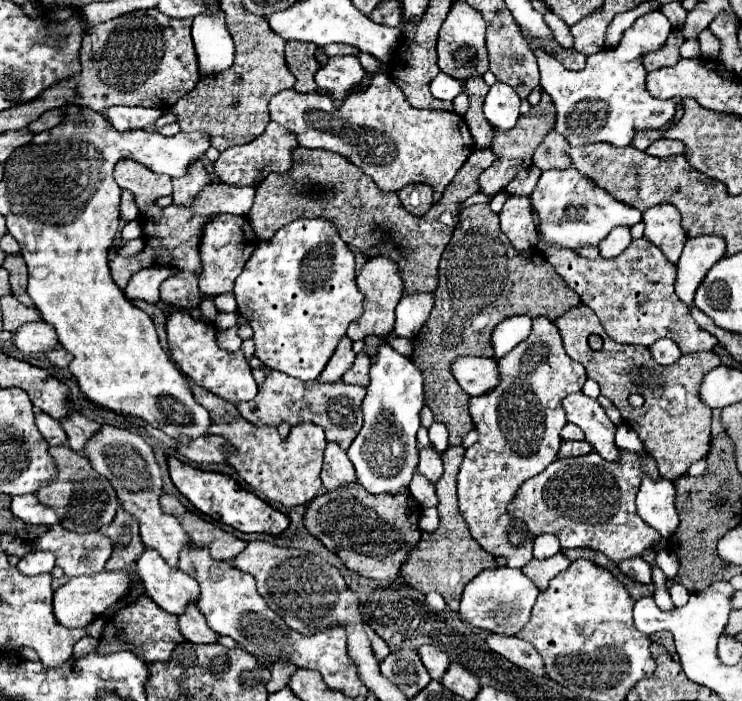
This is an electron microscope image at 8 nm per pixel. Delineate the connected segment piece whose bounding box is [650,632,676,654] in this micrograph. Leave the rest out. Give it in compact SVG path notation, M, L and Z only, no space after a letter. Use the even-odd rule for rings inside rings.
M658 632L658 634L652 634L650 640L656 642L656 644L660 644L660 646L664 646L670 654L676 652L676 650L674 650L674 644L672 644L672 634L670 634L670 632Z

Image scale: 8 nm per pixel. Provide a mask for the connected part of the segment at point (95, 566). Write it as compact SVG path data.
M54 524L34 542L34 548L52 552L56 556L56 566L60 566L64 574L72 578L102 572L114 546L98 530L92 534L76 534L60 524Z

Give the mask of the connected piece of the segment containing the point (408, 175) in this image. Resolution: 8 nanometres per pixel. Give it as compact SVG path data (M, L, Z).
M384 72L376 74L366 90L350 92L340 102L328 94L282 90L272 96L268 108L270 118L294 132L300 146L332 150L344 156L370 176L382 192L398 192L408 184L428 184L432 190L444 192L474 152L474 140L462 116L412 108Z

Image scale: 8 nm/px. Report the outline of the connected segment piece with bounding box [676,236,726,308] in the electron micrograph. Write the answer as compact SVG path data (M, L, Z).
M718 236L688 238L680 256L676 278L676 296L688 308L694 308L694 292L708 274L708 270L724 256L724 248L726 244Z

